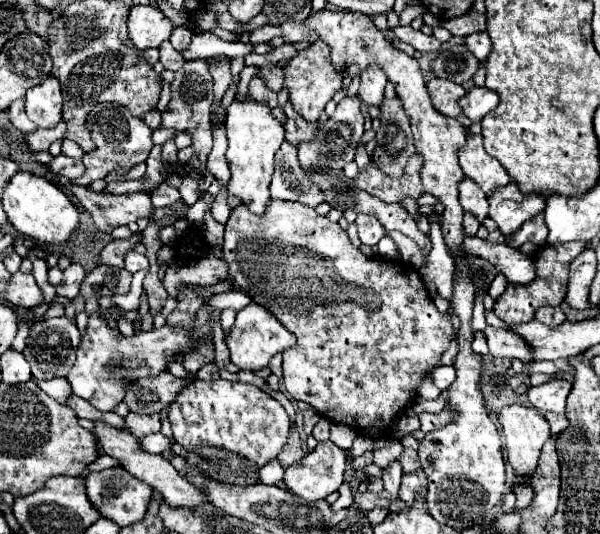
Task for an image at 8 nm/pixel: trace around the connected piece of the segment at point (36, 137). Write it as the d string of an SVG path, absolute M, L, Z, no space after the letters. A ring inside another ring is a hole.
M59 122L57 128L37 128L35 132L29 132L25 134L25 140L27 140L27 146L31 150L47 150L51 146L51 142L55 140L61 140L65 134L65 124Z

